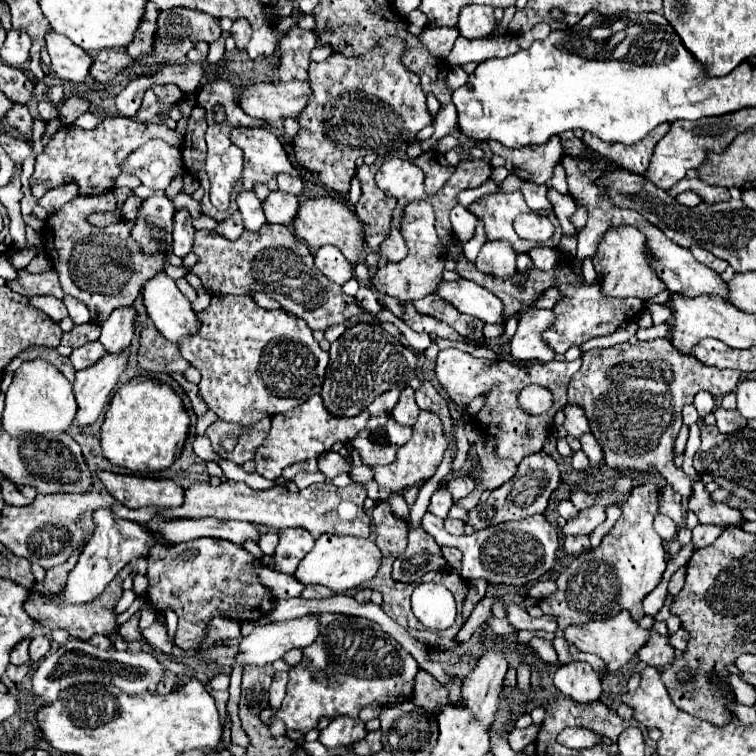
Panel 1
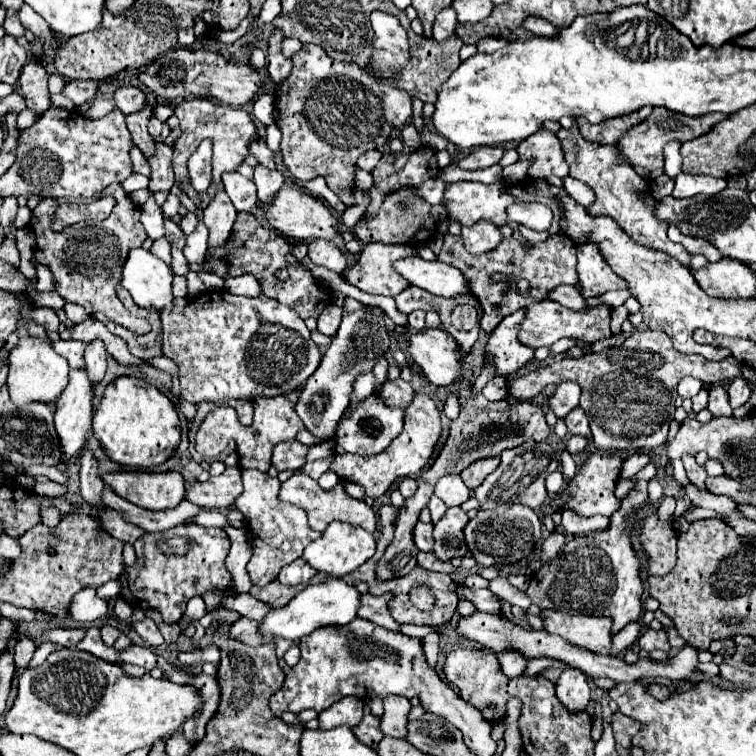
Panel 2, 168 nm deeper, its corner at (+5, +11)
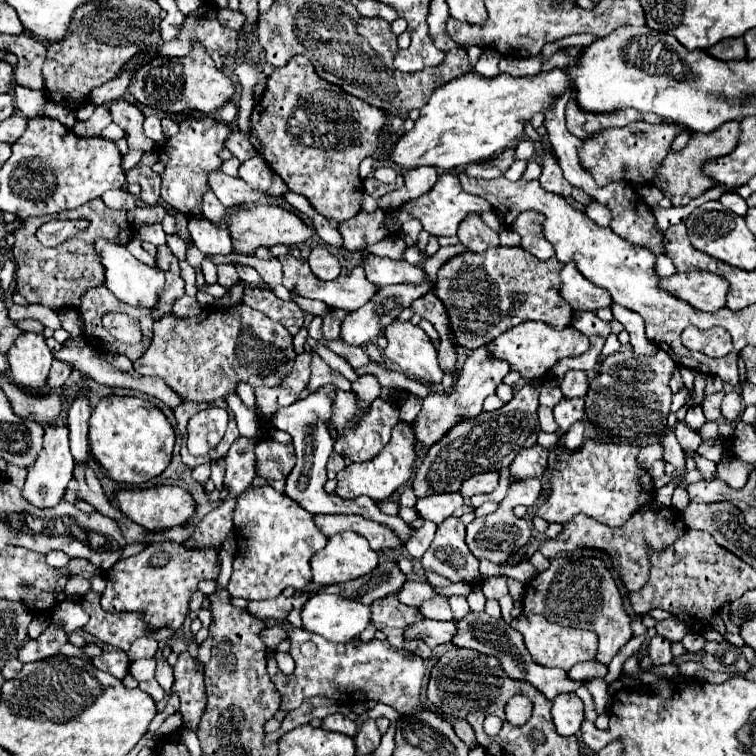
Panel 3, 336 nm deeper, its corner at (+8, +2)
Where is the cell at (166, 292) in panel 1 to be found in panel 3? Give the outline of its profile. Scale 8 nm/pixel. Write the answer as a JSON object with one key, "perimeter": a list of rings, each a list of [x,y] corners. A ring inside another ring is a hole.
{"perimeter":[[[106,240],[96,242],[98,254],[102,254],[102,264],[106,268],[106,288],[122,302],[136,306],[136,308],[150,308],[156,306],[160,292],[164,292],[164,272],[158,266],[148,266],[136,260],[126,246],[118,246]]]}

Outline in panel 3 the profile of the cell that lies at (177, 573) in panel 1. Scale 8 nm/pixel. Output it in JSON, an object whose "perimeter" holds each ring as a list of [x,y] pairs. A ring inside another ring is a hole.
{"perimeter":[[[154,542],[140,554],[116,562],[116,566],[104,574],[106,590],[102,594],[102,608],[110,612],[142,612],[144,620],[156,629],[180,628],[190,612],[188,604],[198,590],[198,582],[216,580],[218,574],[220,554],[216,548],[188,550],[178,542]]]}

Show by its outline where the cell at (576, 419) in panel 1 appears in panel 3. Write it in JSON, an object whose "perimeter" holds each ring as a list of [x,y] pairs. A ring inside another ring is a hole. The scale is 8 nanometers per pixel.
{"perimeter":[[[568,370],[560,382],[560,390],[564,398],[584,398],[588,392],[588,376],[586,372]]]}

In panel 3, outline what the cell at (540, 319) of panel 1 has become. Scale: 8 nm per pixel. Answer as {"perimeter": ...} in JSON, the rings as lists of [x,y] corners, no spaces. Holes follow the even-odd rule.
{"perimeter":[[[480,346],[476,350],[472,350],[472,354],[468,356],[468,360],[462,366],[460,372],[460,380],[458,384],[452,388],[450,394],[430,394],[424,398],[422,402],[422,410],[416,416],[414,422],[414,432],[416,432],[416,440],[424,446],[432,446],[436,444],[456,422],[464,420],[464,418],[474,418],[482,412],[482,402],[486,396],[494,394],[494,390],[498,388],[498,384],[502,384],[504,376],[510,372],[508,362],[498,360],[498,358],[488,358],[488,346]]]}

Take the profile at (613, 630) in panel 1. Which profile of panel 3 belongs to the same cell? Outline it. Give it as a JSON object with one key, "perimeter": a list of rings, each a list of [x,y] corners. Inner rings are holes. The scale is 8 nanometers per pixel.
{"perimeter":[[[544,616],[516,618],[512,622],[512,628],[518,630],[524,636],[524,644],[526,644],[528,652],[532,654],[534,662],[538,662],[542,666],[558,666],[558,668],[568,672],[574,664],[596,658],[596,642],[598,642],[598,638],[592,632],[578,630],[578,628],[562,628],[560,624],[548,622]]]}

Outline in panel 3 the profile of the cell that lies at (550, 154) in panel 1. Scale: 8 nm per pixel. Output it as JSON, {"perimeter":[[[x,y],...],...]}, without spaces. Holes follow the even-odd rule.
{"perimeter":[[[542,150],[542,174],[538,180],[544,186],[544,190],[548,190],[548,192],[554,192],[558,196],[572,196],[574,200],[578,200],[582,204],[592,202],[592,198],[588,198],[582,190],[576,190],[574,186],[570,186],[566,182],[566,178],[562,176],[562,170],[558,166],[556,156],[548,154],[546,150]]]}

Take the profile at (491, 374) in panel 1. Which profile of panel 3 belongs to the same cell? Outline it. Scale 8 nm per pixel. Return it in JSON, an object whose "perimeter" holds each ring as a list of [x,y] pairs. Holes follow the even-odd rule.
{"perimeter":[[[392,322],[386,328],[386,338],[386,358],[398,364],[406,376],[424,384],[442,382],[444,372],[438,364],[436,348],[420,326],[412,326],[410,322]]]}

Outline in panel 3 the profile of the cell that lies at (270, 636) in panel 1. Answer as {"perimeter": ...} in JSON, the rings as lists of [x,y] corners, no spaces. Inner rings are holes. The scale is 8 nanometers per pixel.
{"perimeter":[[[314,594],[302,606],[302,628],[330,642],[348,642],[368,626],[370,606],[334,594]]]}

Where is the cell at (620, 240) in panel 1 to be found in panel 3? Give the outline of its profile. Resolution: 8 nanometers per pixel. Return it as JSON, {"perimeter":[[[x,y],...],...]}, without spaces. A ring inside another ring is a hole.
{"perimeter":[[[568,262],[562,268],[560,276],[562,276],[560,292],[574,310],[594,312],[598,308],[606,308],[612,304],[608,290],[600,290],[600,286],[588,282],[588,278],[584,278],[580,270],[576,270],[574,262]]]}

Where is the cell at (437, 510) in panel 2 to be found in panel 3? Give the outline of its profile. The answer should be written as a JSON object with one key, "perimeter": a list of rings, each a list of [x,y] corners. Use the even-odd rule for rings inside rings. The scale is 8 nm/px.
{"perimeter":[[[424,520],[424,524],[422,524],[418,530],[414,530],[414,534],[410,536],[410,540],[408,540],[408,544],[406,544],[406,552],[408,552],[414,560],[420,560],[422,554],[424,554],[424,552],[428,550],[428,546],[432,544],[434,532],[436,532],[436,524]]]}

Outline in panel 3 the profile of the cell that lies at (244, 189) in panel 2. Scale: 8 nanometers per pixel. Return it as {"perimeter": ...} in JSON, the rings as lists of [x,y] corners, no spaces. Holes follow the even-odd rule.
{"perimeter":[[[222,170],[210,174],[210,188],[226,208],[238,208],[260,200],[260,192],[256,188],[248,186],[240,178],[232,178],[224,174]]]}

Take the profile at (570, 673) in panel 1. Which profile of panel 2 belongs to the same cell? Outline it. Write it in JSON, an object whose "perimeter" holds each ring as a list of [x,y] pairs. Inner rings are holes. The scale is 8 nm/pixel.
{"perimeter":[[[567,669],[561,673],[557,685],[555,685],[555,695],[563,703],[563,707],[569,713],[581,713],[587,709],[589,703],[589,683],[587,675],[577,669]]]}

